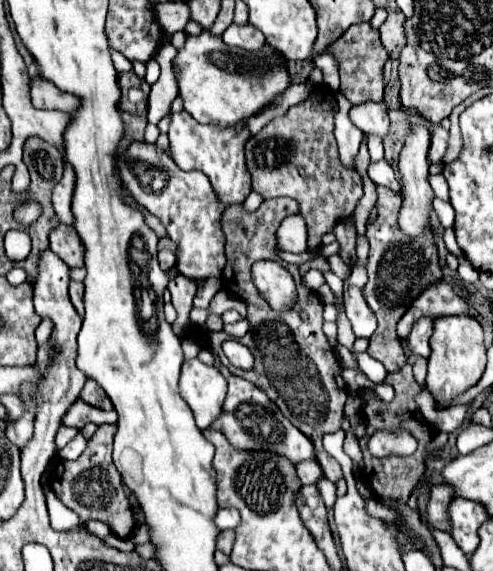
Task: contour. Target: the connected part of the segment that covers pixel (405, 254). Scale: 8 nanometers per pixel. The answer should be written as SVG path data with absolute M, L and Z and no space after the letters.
M376 188L378 192L378 202L376 210L378 216L376 220L366 224L366 236L370 242L370 256L366 260L366 272L368 272L368 282L364 286L364 298L370 306L370 310L378 318L378 328L370 338L368 354L384 364L388 372L400 370L406 362L402 342L396 336L396 322L402 318L402 314L410 308L412 300L432 282L442 278L440 266L438 266L438 252L432 242L432 232L420 236L420 238L408 238L404 236L398 226L398 210L402 206L402 196L398 192L392 192L390 188Z

